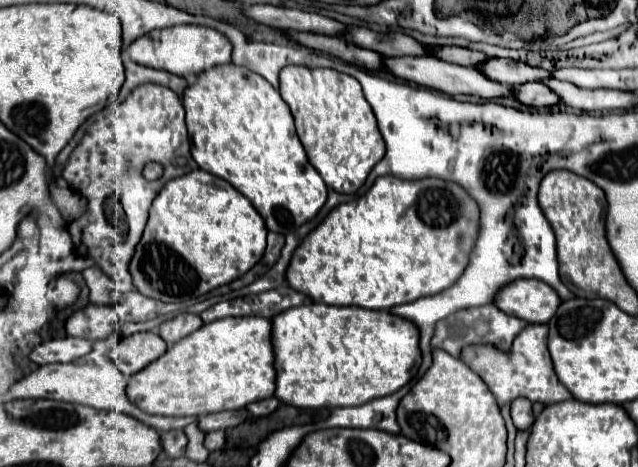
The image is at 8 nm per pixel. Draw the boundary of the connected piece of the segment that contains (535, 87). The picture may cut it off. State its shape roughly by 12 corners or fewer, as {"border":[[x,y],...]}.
{"border":[[540,82],[512,88],[526,106],[554,106],[560,98]]}

